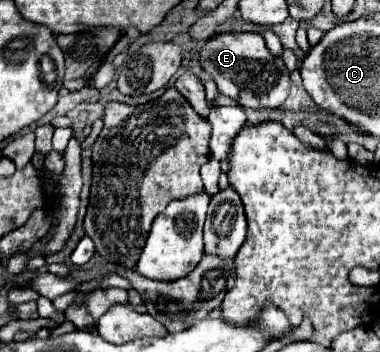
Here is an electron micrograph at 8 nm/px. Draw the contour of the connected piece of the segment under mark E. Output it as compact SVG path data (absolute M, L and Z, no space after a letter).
M225 31L211 37L201 53L199 63L203 71L215 81L221 95L235 99L241 107L273 109L289 95L289 71L281 57L273 57L265 47L265 39L257 31Z

